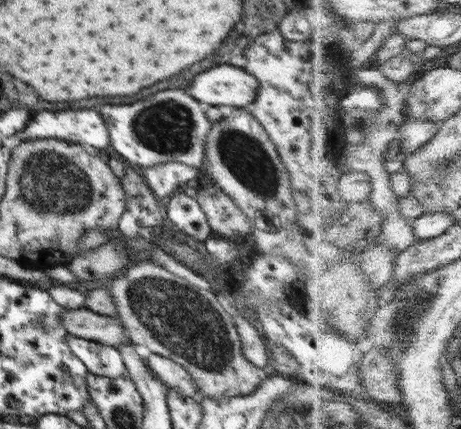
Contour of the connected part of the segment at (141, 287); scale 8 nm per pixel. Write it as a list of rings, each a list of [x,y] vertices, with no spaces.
[[[135,261],[121,275],[110,279],[107,289],[114,299],[117,320],[130,336],[131,343],[148,347],[153,354],[168,357],[188,371],[196,384],[200,397],[238,397],[256,392],[256,388],[267,378],[270,371],[255,367],[244,359],[240,335],[235,319],[215,298],[214,292],[190,285],[186,279],[168,272],[153,261]]]

